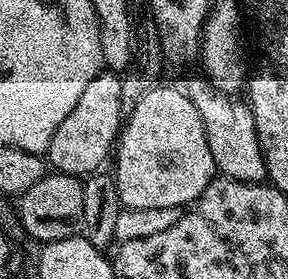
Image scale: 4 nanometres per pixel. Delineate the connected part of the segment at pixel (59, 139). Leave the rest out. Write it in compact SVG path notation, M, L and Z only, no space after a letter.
M107 69L101 70L100 74L86 85L86 90L82 97L78 97L78 105L70 109L70 114L66 116L66 121L54 129L54 137L50 137L50 145L46 152L47 162L50 164L53 172L62 175L74 175L77 177L87 177L97 174L104 162L109 162L113 154L116 140L120 138L120 128L126 118L126 103L124 107L124 87L120 84L121 76Z

